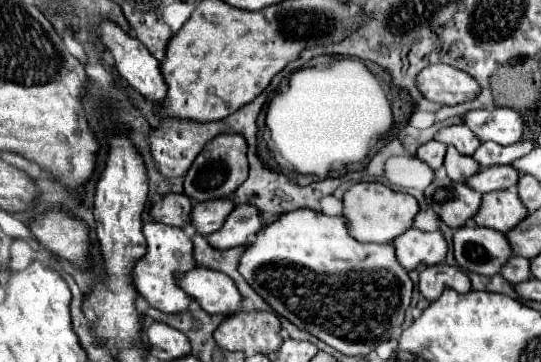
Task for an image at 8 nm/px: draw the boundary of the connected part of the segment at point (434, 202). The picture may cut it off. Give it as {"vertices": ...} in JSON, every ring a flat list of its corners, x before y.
{"vertices":[[435,177,433,183,425,189,425,199,427,205,441,217,441,221,455,231,467,225,481,207,481,193,447,177]]}

